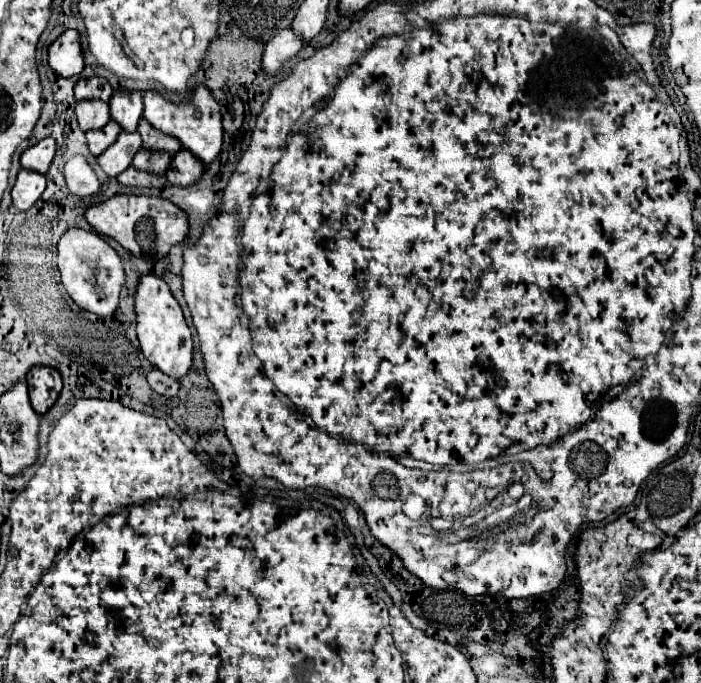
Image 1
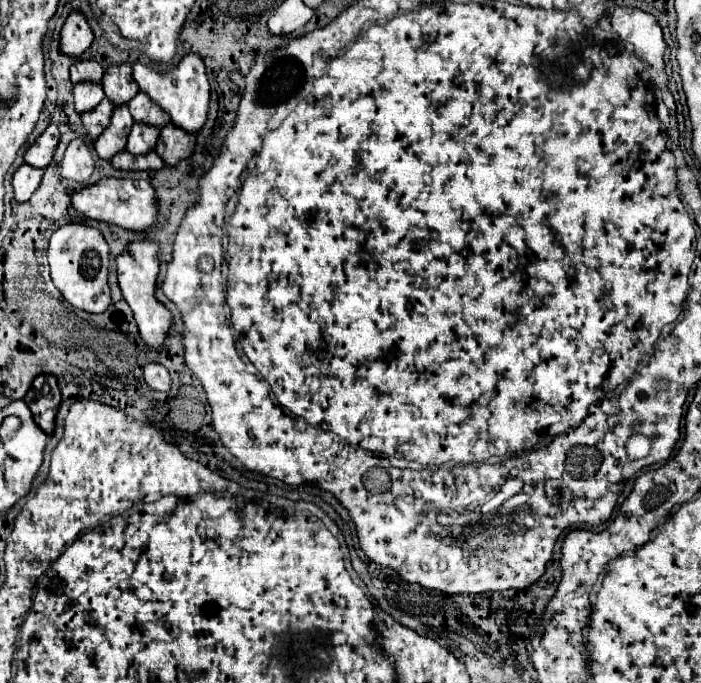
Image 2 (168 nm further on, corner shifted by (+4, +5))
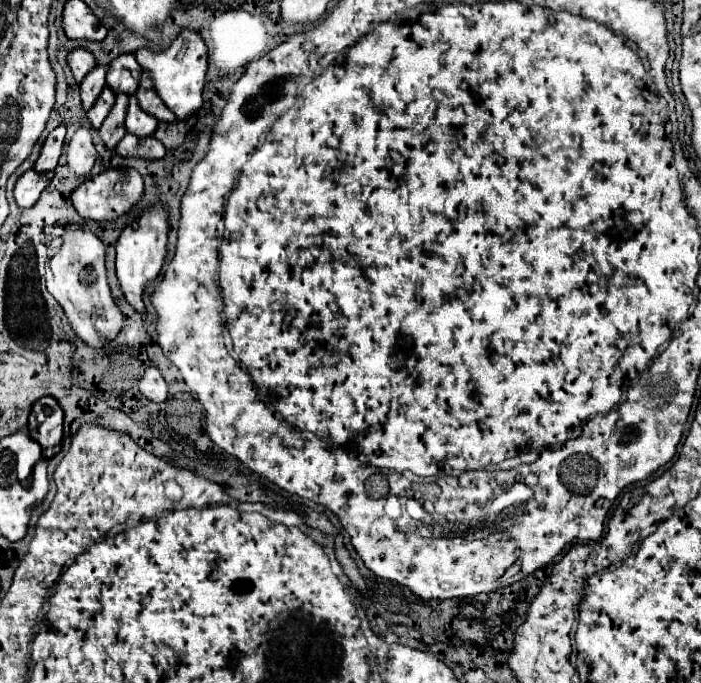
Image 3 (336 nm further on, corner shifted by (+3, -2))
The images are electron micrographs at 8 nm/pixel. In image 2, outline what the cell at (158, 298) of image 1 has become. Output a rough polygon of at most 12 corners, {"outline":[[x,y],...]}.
{"outline":[[134,240],[118,284],[142,340],[160,348],[172,314],[156,300],[158,242]]}

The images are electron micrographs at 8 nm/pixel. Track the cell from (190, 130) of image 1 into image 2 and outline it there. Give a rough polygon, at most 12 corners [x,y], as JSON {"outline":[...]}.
{"outline":[[198,54],[170,72],[134,62],[134,80],[176,126],[196,132],[210,84]]}

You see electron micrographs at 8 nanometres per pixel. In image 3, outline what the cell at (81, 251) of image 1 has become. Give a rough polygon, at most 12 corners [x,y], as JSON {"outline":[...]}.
{"outline":[[69,231],[49,247],[47,289],[91,347],[123,313],[105,277],[105,245]]}

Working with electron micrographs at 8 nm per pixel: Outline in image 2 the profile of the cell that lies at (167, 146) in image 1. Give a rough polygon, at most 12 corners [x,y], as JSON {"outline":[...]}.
{"outline":[[144,92],[128,102],[136,122],[162,128],[168,112],[156,106]]}

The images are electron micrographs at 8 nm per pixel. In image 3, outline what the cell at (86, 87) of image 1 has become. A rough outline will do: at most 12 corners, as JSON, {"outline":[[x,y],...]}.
{"outline":[[85,49],[71,51],[67,61],[77,83],[93,67],[95,57]]}

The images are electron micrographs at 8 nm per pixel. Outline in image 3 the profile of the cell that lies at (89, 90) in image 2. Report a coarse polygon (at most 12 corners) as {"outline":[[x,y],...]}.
{"outline":[[97,65],[79,85],[81,105],[93,107],[105,87],[105,67]]}

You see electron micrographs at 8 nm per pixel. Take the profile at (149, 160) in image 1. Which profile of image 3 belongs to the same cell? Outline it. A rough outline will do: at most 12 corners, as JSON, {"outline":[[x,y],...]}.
{"outline":[[131,97],[125,127],[139,139],[153,137],[157,119]]}

